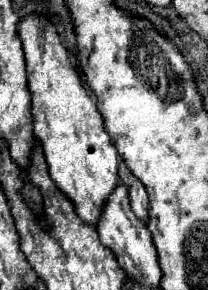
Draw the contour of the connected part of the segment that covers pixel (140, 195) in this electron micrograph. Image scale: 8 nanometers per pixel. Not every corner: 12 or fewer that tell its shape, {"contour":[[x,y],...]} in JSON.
{"contour":[[140,180],[130,188],[130,206],[138,220],[148,220],[148,194]]}

